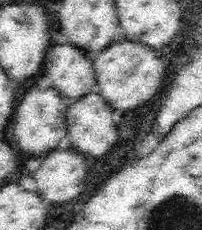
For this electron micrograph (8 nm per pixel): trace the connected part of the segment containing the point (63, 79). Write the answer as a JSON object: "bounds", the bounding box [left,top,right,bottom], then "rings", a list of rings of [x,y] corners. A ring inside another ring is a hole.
{"bounds":[45,41,100,101],"rings":[[[51,41],[46,53],[45,71],[55,79],[57,89],[70,101],[91,90],[100,91],[91,52],[75,43]]]}

